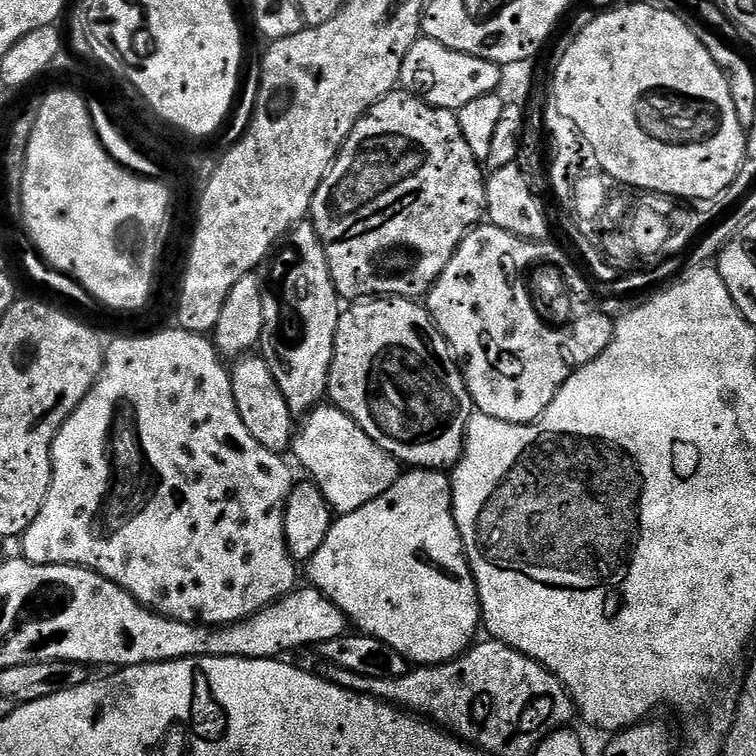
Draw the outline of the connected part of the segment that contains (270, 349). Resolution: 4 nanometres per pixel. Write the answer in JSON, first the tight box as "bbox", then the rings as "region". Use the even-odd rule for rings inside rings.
{"bbox":[258,219,342,418],"region":[[[311,219],[299,220],[286,235],[280,237],[278,244],[281,249],[285,248],[284,264],[288,267],[288,273],[280,280],[280,300],[300,315],[304,323],[304,337],[297,344],[276,344],[280,340],[280,304],[272,297],[271,291],[265,290],[262,294],[264,329],[260,335],[258,352],[272,368],[274,378],[282,390],[282,398],[286,398],[286,406],[290,406],[293,417],[300,418],[327,397],[342,297],[336,292],[330,278],[324,247]]]}

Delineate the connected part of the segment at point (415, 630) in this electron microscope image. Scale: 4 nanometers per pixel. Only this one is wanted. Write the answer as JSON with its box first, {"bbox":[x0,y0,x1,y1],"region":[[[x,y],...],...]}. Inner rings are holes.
{"bbox":[306,471,482,665],"region":[[[405,471],[394,482],[394,486],[390,486],[390,490],[386,490],[386,494],[374,498],[374,502],[366,502],[366,506],[362,506],[358,510],[343,513],[339,518],[333,519],[332,528],[326,534],[326,542],[322,542],[322,546],[318,546],[312,559],[307,561],[306,568],[308,568],[309,578],[312,579],[309,580],[311,587],[326,594],[326,598],[330,598],[330,602],[334,602],[334,606],[338,606],[338,610],[342,610],[349,625],[357,633],[378,638],[382,642],[386,642],[386,646],[394,646],[394,650],[398,650],[398,654],[405,656],[413,665],[450,662],[468,651],[477,639],[476,628],[478,632],[482,624],[480,599],[476,593],[476,580],[472,577],[472,571],[468,565],[468,556],[464,553],[462,534],[458,530],[456,519],[452,513],[452,482],[443,471]]]}

